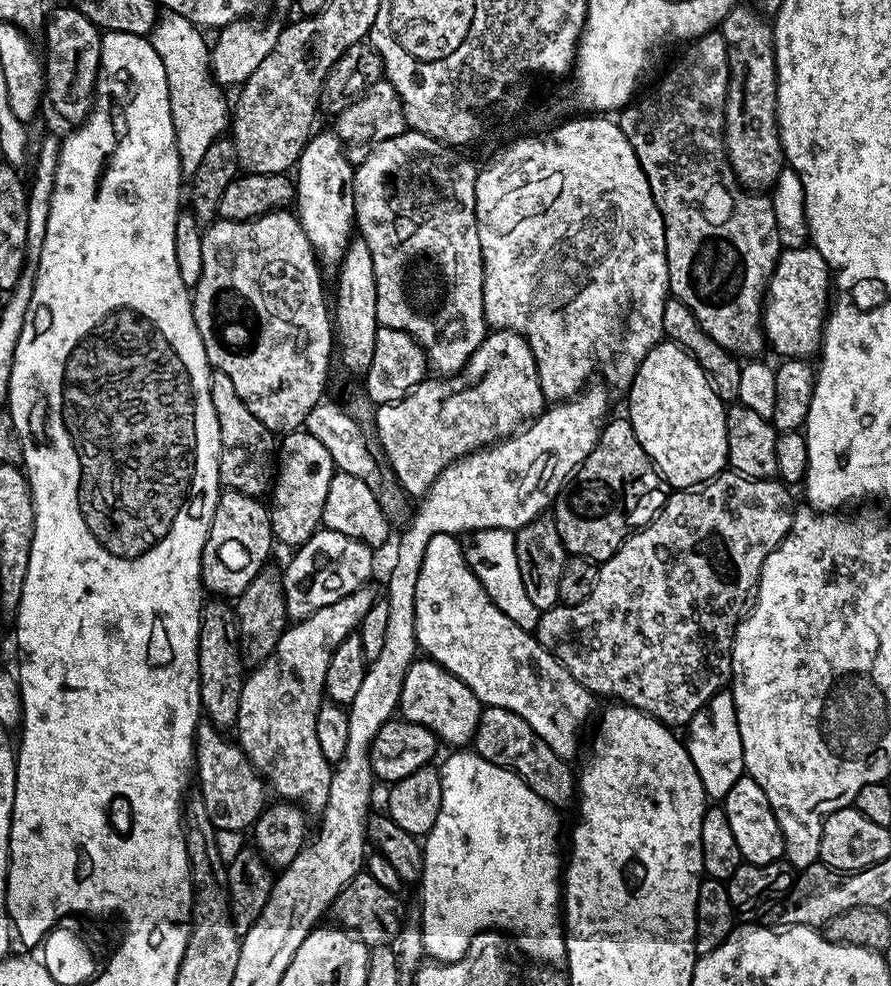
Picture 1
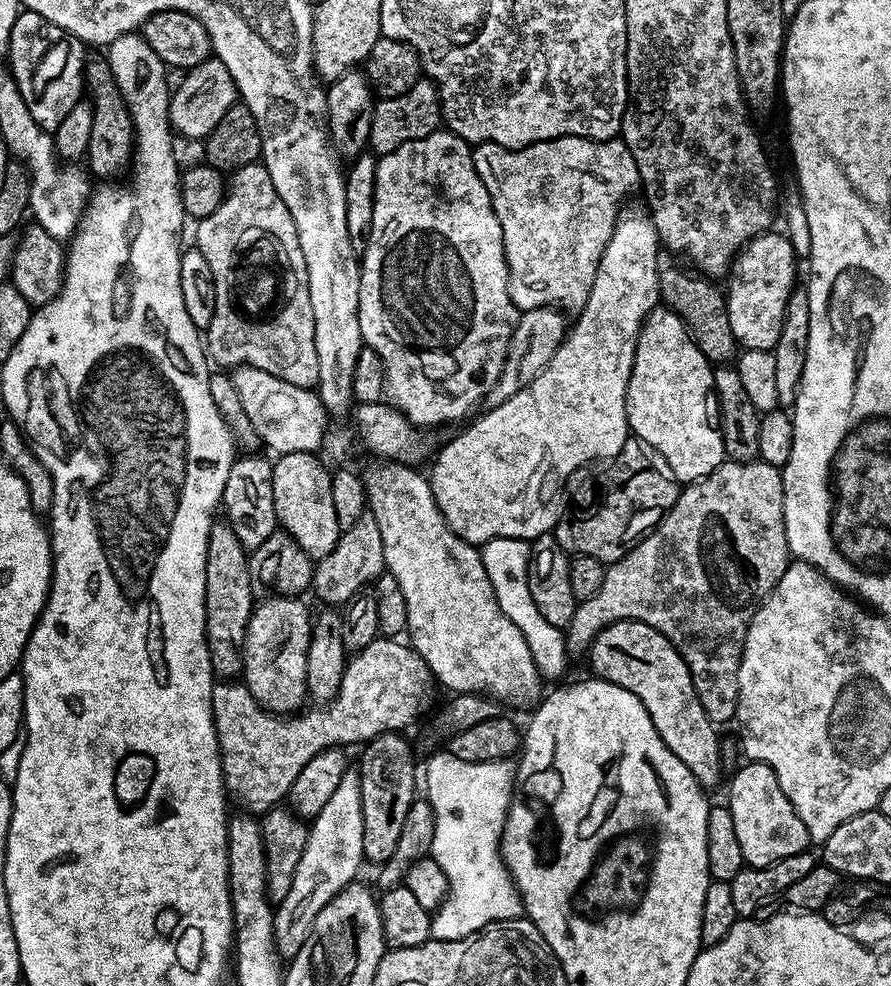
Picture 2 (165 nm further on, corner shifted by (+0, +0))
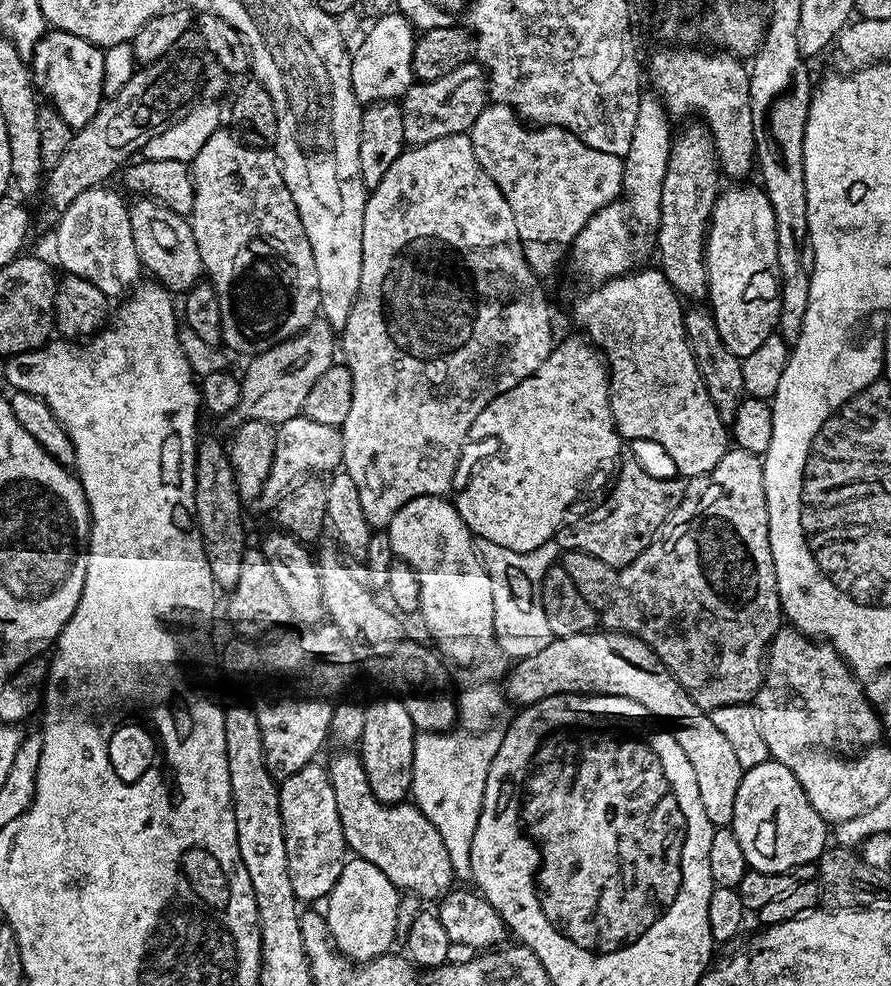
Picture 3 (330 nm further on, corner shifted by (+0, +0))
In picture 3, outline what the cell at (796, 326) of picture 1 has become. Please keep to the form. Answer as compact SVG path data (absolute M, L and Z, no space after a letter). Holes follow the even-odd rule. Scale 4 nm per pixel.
M725 187L716 197L706 237L708 295L722 342L735 356L754 354L780 322L780 271L774 210L763 187Z

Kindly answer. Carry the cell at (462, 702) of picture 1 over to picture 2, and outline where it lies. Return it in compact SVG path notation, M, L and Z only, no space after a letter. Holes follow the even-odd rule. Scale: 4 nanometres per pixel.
M377 638L370 642L365 649L357 651L355 655L347 661L345 666L345 673L342 674L342 682L340 684L339 692L335 698L326 705L310 706L306 712L301 711L299 714L284 715L284 714L273 714L269 709L266 709L259 705L253 695L250 694L249 688L238 680L220 680L217 681L211 692L211 714L214 718L215 734L218 738L219 744L219 756L222 762L223 778L225 789L227 793L232 797L237 798L238 801L242 802L247 808L249 813L252 814L263 814L268 812L269 809L277 807L284 799L291 793L294 779L298 778L298 774L303 770L304 766L319 753L333 747L348 747L348 744L358 744L358 746L364 746L369 741L375 739L376 736L386 735L388 733L399 733L402 728L406 727L424 707L432 700L432 684L434 685L434 677L432 671L428 668L427 662L421 658L416 649L409 646L407 643L399 644L401 641L396 638Z

